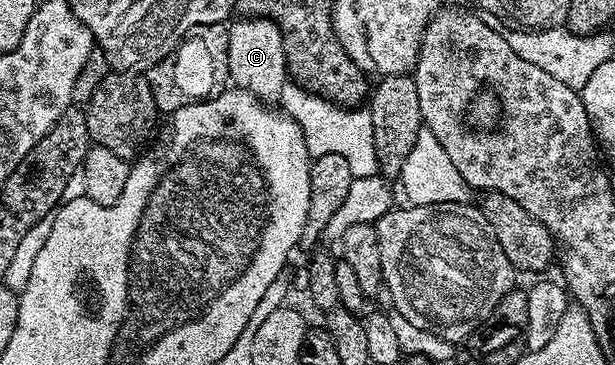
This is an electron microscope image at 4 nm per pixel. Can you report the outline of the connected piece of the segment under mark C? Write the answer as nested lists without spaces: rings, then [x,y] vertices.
[[[244,16],[243,21],[232,20],[227,33],[227,53],[230,84],[236,90],[251,93],[264,103],[278,102],[281,91],[289,83],[283,36],[277,26],[267,17]]]

